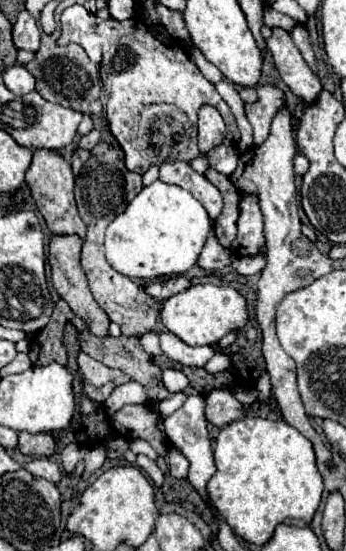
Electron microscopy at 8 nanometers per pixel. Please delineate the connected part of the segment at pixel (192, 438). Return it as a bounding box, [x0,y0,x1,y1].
[159,395,215,503]

